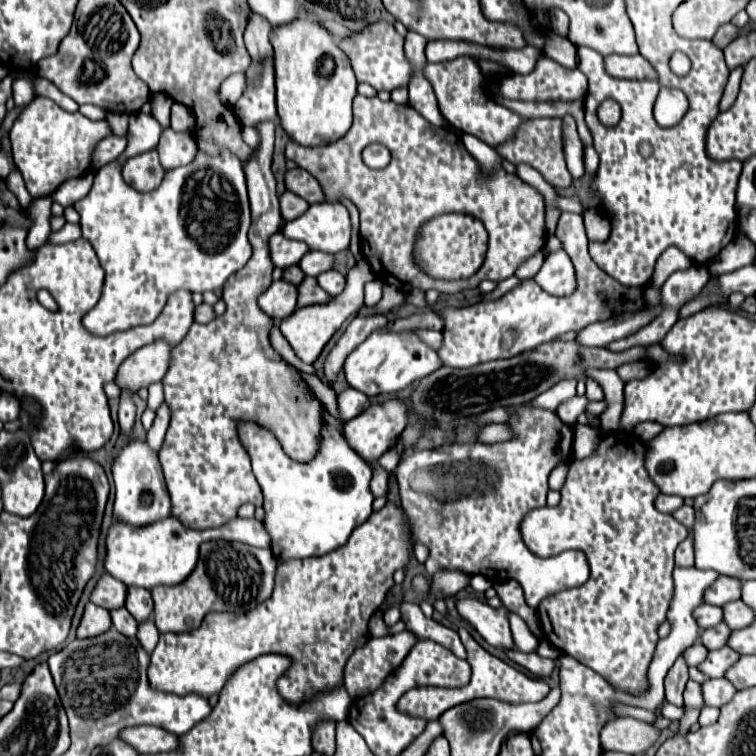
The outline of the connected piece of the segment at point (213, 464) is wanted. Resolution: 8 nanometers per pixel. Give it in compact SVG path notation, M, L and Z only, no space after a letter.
M259 124L261 144L253 152L251 160L245 164L247 188L249 188L249 202L251 202L251 230L249 242L253 246L251 260L235 272L223 286L223 300L227 304L225 314L211 324L193 324L187 336L173 348L171 366L163 378L165 390L165 404L171 410L171 424L167 428L165 442L159 450L159 460L165 470L165 482L171 494L173 516L177 516L187 528L213 528L223 526L229 520L237 518L237 510L251 502L255 506L263 506L263 494L259 484L251 472L251 460L245 452L245 446L239 440L237 428L241 422L253 422L265 430L271 430L279 444L283 446L285 454L297 462L309 462L317 454L321 446L321 428L323 428L323 404L317 396L309 390L309 384L303 380L301 372L287 364L271 346L269 334L275 326L273 318L261 312L257 298L269 284L273 282L273 262L269 256L269 236L281 230L281 210L277 198L277 182L271 174L271 148L273 148L273 132L275 124Z

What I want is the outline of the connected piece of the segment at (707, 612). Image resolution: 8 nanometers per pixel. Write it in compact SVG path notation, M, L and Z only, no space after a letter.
M701 604L695 612L693 612L697 624L705 630L705 628L713 628L717 624L723 622L723 610L717 608L717 606L711 606L711 604Z

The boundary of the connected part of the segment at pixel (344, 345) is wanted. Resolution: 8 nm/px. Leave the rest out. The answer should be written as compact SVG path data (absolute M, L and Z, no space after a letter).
M373 314L373 316L357 316L347 330L343 332L343 336L339 338L339 342L335 344L335 348L329 352L327 362L325 362L325 378L329 384L333 384L337 372L341 370L345 358L379 326L385 326L387 318L383 314Z

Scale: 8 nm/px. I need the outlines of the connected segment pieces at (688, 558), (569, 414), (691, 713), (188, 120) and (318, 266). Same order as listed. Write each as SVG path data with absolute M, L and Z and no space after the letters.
M689 534L675 552L675 564L677 566L693 566L693 558L695 558L695 550L693 550L693 536Z
M576 395L571 398L571 400L566 401L559 406L559 410L557 410L557 416L559 416L559 418L565 422L565 424L573 426L573 424L577 422L577 416L585 412L588 403L589 400L585 395Z
M685 710L685 716L681 720L681 730L679 730L678 734L685 736L689 732L689 728L697 722L697 718L699 718L699 712L697 710Z
M175 102L171 106L171 128L177 132L191 132L195 126L195 116L189 108Z
M307 252L307 256L301 258L299 266L307 276L319 276L321 272L333 270L335 256L329 256L327 252Z

